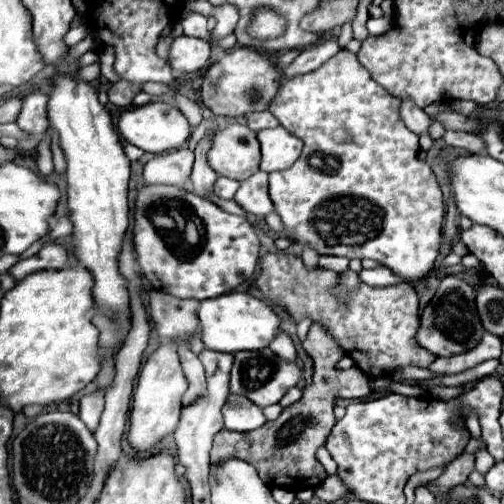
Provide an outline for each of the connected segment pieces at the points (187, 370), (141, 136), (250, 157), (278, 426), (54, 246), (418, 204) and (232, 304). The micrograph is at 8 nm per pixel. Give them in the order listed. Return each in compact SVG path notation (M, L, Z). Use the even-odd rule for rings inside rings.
M181 343L177 347L177 351L179 351L179 357L181 357L183 373L189 381L189 389L183 395L183 405L189 405L197 397L205 395L205 371L203 371L203 365L201 365L199 357L191 351L191 347L187 343Z
M159 101L125 111L119 117L117 129L125 137L127 143L141 147L143 151L149 151L149 153L163 153L163 151L177 149L189 139L189 133L191 133L191 127L189 127L185 115L177 107L167 105L167 103L159 103Z
M239 123L227 125L223 131L217 131L207 159L209 159L209 165L223 177L229 177L235 181L243 181L251 177L253 173L259 171L259 163L261 163L261 151L259 151L259 141L255 137L255 131Z
M313 323L305 341L303 341L305 351L313 357L315 361L315 375L313 383L303 389L303 399L285 407L283 413L271 423L267 421L263 427L257 431L247 431L247 433L235 433L221 429L217 437L213 439L211 447L211 465L221 465L227 459L243 459L249 461L259 477L271 485L271 487L285 487L291 491L301 491L301 489L315 489L327 479L327 473L321 463L315 459L315 451L319 445L327 441L327 435L331 433L331 427L335 425L335 399L339 397L359 397L359 395L369 395L369 377L361 373L361 369L351 367L347 371L337 371L335 365L341 357L345 357L345 351L337 341L333 341L333 335L325 329L321 323Z
M45 243L41 251L29 259L17 261L7 273L13 275L15 281L21 281L29 273L43 271L43 269L63 269L67 263L67 249L59 243Z
M341 51L333 59L329 59L325 65L321 65L319 69L305 73L305 75L297 75L297 77L285 81L281 91L273 99L269 111L279 119L279 123L291 135L297 135L305 143L303 153L301 153L299 161L293 163L293 167L269 175L269 197L275 205L275 211L279 213L281 221L283 221L283 225L285 225L285 233L293 241L315 249L319 255L343 255L343 257L349 257L349 259L353 259L353 257L375 259L375 261L387 265L395 275L409 277L411 285L417 285L421 281L421 277L425 277L431 271L431 267L435 267L435 259L439 257L439 247L441 247L441 239L443 239L441 227L443 227L443 217L445 217L445 203L443 203L443 193L441 193L441 189L435 181L431 167L423 161L417 161L419 139L413 131L405 129L405 123L399 117L399 99L385 93L385 89L381 89L381 85L377 85L371 79L369 71L359 63L355 53Z
M225 293L215 299L205 299L201 301L197 315L201 321L201 341L205 349L223 353L263 349L273 341L281 325L279 317L271 311L271 307L247 293Z

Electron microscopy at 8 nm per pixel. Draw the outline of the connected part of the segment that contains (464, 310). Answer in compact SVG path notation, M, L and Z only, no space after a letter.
M447 275L441 279L437 293L427 303L425 311L421 311L421 325L417 329L417 343L425 347L435 357L453 357L457 353L465 353L477 347L485 329L475 309L475 289L467 285L457 275Z

